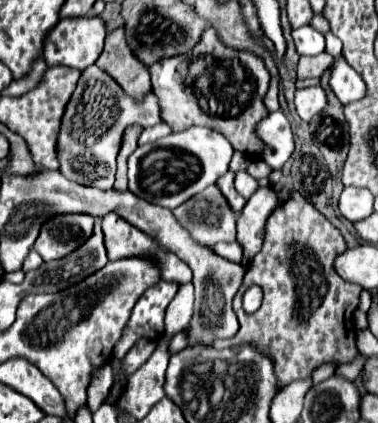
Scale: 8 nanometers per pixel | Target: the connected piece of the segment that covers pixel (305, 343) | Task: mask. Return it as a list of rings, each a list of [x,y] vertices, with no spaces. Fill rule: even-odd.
[[[298,192],[290,196],[268,216],[264,246],[250,262],[244,282],[234,296],[234,312],[240,330],[234,338],[216,340],[214,348],[236,348],[240,344],[254,344],[274,364],[276,388],[282,390],[296,380],[306,380],[322,364],[350,364],[360,352],[354,336],[354,310],[362,288],[344,282],[332,268],[338,254],[346,250],[342,234]],[[258,284],[264,290],[264,302],[258,312],[246,314],[242,308],[242,294],[248,286]]]

